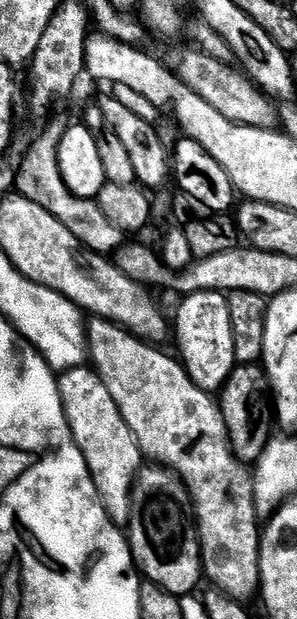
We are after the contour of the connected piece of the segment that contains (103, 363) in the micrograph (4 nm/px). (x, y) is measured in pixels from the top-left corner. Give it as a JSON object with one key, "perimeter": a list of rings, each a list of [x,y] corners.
{"perimeter":[[[92,318],[87,321],[86,327],[88,329],[88,351],[90,353],[91,363],[94,365],[98,375],[102,378],[102,382],[106,382],[106,390],[110,390],[110,395],[113,396],[114,402],[118,402],[118,410],[122,414],[122,418],[126,418],[126,426],[130,426],[130,430],[138,442],[141,453],[147,459],[148,456],[152,459],[149,461],[167,468],[169,472],[175,472],[179,476],[180,481],[188,488],[188,499],[196,521],[196,532],[200,535],[200,561],[204,567],[203,579],[207,583],[209,580],[212,583],[209,585],[215,591],[226,594],[235,600],[249,602],[248,600],[257,599],[260,596],[260,538],[262,528],[258,523],[257,517],[254,515],[252,506],[249,469],[236,459],[228,446],[228,435],[226,434],[224,419],[220,413],[219,403],[209,393],[204,392],[198,386],[194,386],[194,382],[188,376],[188,371],[184,369],[184,365],[180,363],[179,359],[175,355],[167,356],[160,349],[160,346],[153,346],[147,339],[129,332],[127,328],[122,328],[118,324],[113,324],[110,320]]]}

